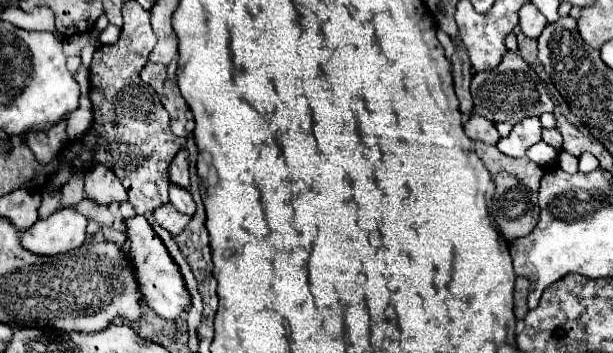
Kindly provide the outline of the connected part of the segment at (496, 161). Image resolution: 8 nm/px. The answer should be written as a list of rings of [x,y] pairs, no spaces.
[[[474,143],[474,151],[484,161],[486,169],[490,171],[490,175],[496,183],[496,193],[492,197],[492,217],[496,219],[496,225],[498,225],[502,237],[506,241],[512,241],[512,239],[528,235],[538,223],[538,199],[536,197],[538,197],[538,187],[540,187],[544,169],[538,167],[536,163],[532,163],[528,157],[514,159],[514,157],[500,153],[492,145]]]

